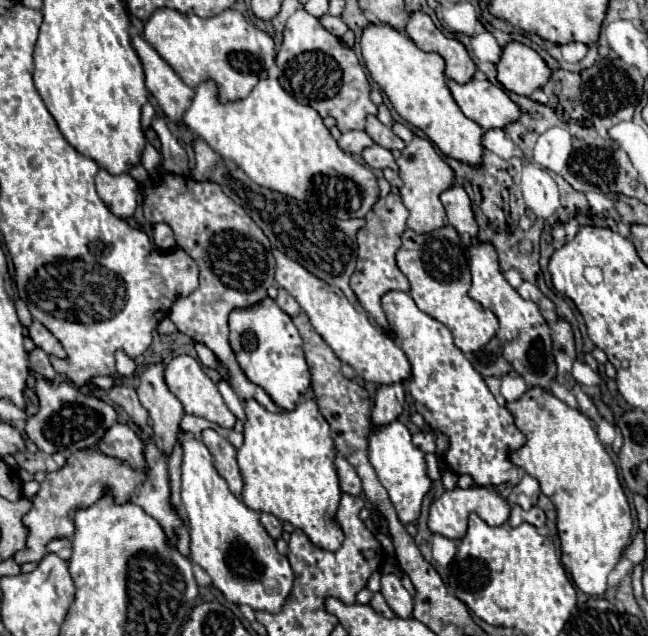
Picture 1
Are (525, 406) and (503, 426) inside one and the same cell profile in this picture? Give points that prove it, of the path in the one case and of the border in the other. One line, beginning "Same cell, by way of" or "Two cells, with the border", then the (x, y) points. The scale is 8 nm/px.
Two cells, with the border (505, 404), (507, 410), (513, 415), (515, 426), (526, 438), (523, 446), (509, 454), (510, 461), (513, 461), (515, 466), (518, 466), (522, 472)

